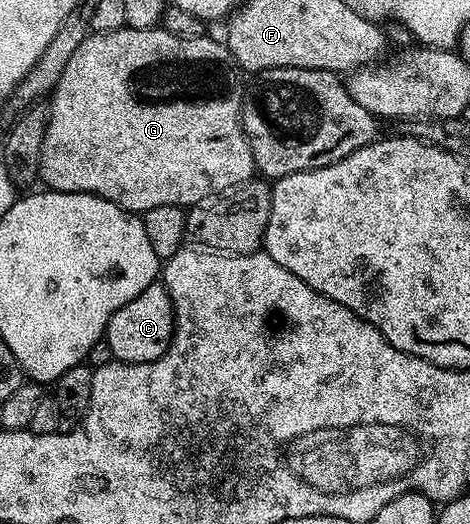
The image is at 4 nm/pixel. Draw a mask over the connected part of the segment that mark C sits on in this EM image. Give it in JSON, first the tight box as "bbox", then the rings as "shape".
{"bbox":[103,283,173,364],"shape":[[[164,283],[147,286],[147,290],[139,294],[139,298],[131,298],[127,306],[115,310],[103,338],[111,348],[114,361],[146,364],[163,358],[173,341],[173,303]]]}

